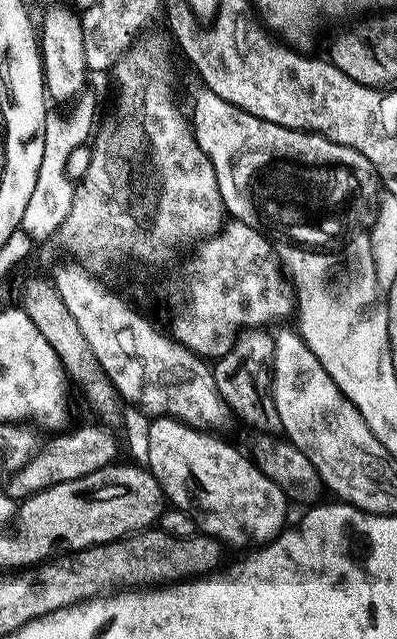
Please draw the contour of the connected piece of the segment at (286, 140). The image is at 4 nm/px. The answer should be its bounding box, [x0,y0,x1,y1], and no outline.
[192,88,379,218]

